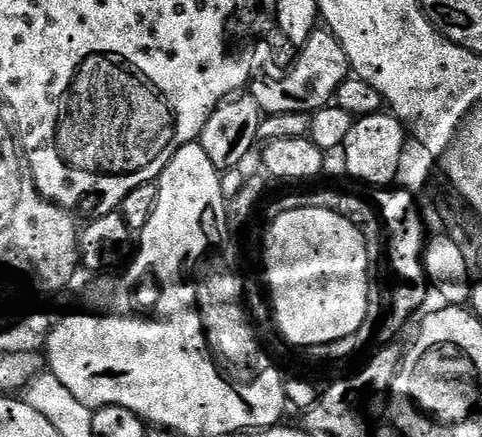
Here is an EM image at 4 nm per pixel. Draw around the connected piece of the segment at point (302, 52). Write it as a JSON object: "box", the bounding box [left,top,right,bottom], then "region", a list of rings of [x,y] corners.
{"box":[250,30,350,116],"region":[[[313,30],[309,33],[308,39],[301,43],[288,70],[281,80],[264,81],[256,78],[251,81],[250,95],[256,100],[261,113],[270,116],[286,112],[308,114],[323,108],[333,99],[336,88],[350,75],[346,54],[327,30]]]}

